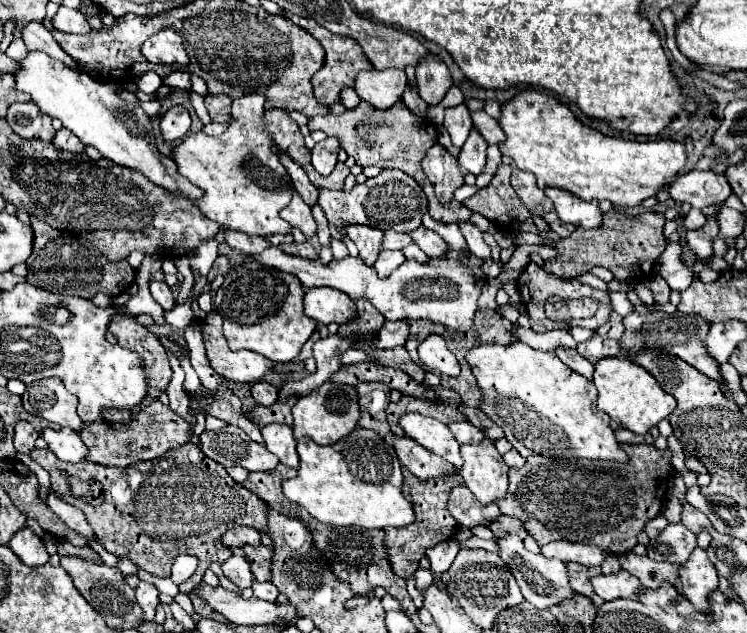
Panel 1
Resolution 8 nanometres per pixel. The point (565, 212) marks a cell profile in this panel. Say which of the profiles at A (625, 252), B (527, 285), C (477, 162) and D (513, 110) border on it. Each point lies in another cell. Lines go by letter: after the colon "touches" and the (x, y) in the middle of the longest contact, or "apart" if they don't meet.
A: touches (592, 228)
B: apart
C: apart
D: touches (571, 193)

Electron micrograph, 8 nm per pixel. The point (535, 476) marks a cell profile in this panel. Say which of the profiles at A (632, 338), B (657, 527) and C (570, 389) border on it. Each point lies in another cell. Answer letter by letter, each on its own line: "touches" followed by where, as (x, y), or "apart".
A: apart
B: touches (652, 519)
C: touches (585, 457)

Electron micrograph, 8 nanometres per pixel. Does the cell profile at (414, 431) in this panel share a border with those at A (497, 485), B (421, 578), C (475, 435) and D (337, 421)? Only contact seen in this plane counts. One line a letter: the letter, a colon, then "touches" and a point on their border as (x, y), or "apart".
A: touches (461, 456)
B: apart
C: touches (453, 435)
D: apart

